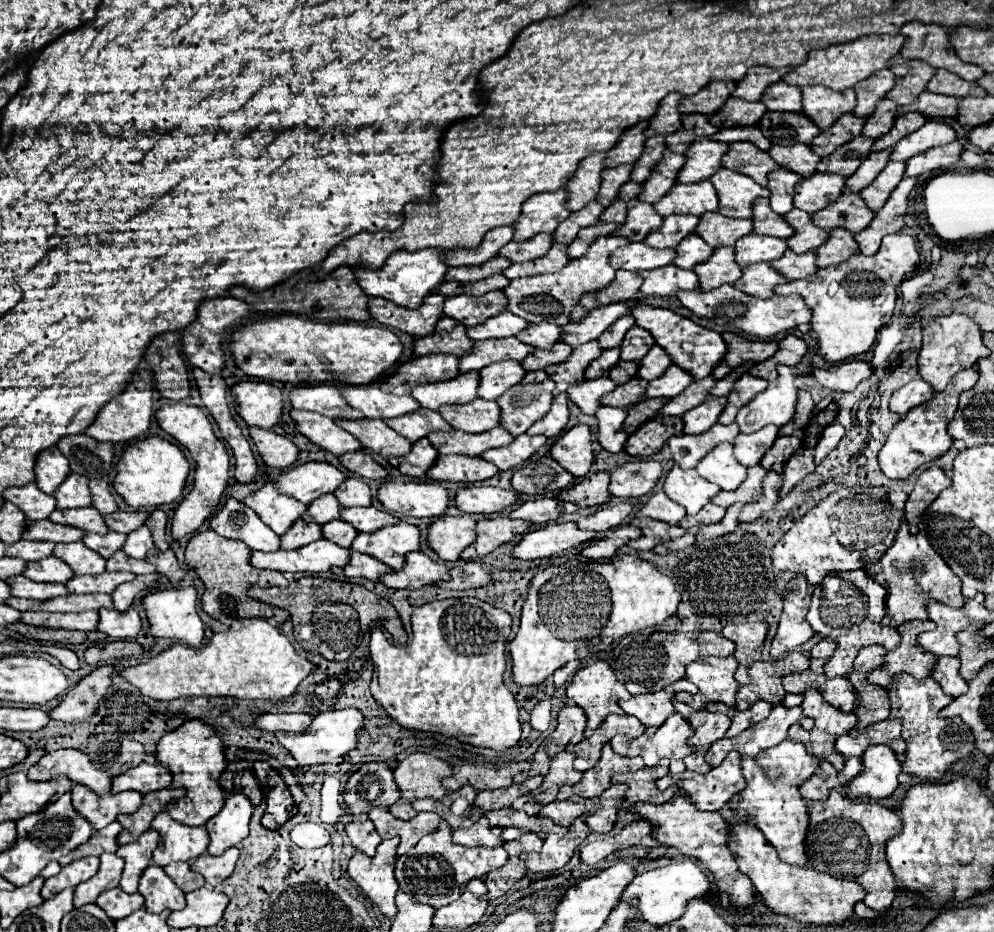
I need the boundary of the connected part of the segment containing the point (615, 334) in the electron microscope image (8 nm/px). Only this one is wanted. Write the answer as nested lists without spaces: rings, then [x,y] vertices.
[[[626,314],[622,318],[618,318],[606,332],[602,332],[602,336],[598,338],[600,348],[616,348],[622,344],[624,334],[634,326],[634,318],[632,314]]]

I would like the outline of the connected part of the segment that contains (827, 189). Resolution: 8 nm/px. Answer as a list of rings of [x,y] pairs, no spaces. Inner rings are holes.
[[[814,174],[806,180],[802,180],[794,190],[794,206],[804,212],[818,212],[826,206],[830,206],[844,190],[844,176],[826,176],[826,174]]]

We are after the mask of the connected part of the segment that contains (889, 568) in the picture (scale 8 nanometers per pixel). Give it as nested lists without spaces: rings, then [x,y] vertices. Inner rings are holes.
[[[902,522],[892,548],[876,564],[868,564],[864,570],[868,572],[872,580],[880,582],[888,592],[900,594],[900,600],[902,596],[906,598],[906,594],[910,596],[910,610],[888,610],[888,618],[892,620],[894,628],[898,628],[900,624],[912,618],[928,620],[928,614],[926,614],[928,600],[940,600],[942,604],[948,604],[952,608],[962,608],[966,602],[964,596],[960,594],[960,588],[962,588],[960,578],[950,570],[950,566],[942,560],[942,556],[932,548],[926,534],[924,532],[920,532],[918,536],[910,534],[906,522]],[[914,598],[916,598],[916,604],[914,604]]]

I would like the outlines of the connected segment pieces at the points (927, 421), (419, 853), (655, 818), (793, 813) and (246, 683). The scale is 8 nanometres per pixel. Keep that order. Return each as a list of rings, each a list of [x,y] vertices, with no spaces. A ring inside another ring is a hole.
[[[970,368],[970,370],[962,370],[958,372],[950,384],[946,386],[946,390],[938,392],[932,396],[932,400],[928,400],[926,404],[920,404],[918,408],[912,408],[898,424],[896,428],[890,432],[888,440],[884,442],[878,460],[880,460],[880,468],[888,478],[898,478],[898,480],[906,480],[916,468],[920,468],[926,462],[932,462],[940,456],[944,456],[950,446],[952,446],[952,436],[948,434],[948,422],[954,418],[954,412],[958,408],[958,396],[964,390],[970,390],[978,380],[978,370]]]
[[[442,820],[438,832],[424,836],[410,852],[398,856],[396,860],[396,880],[402,892],[412,894],[414,900],[428,904],[432,908],[442,908],[458,900],[472,878],[482,878],[488,872],[504,866],[508,862],[508,852],[504,848],[466,848],[452,842],[452,828]]]
[[[676,794],[672,798],[674,802],[666,802],[662,806],[656,806],[656,804],[636,804],[632,810],[638,812],[640,816],[644,816],[652,826],[654,826],[654,832],[652,836],[664,844],[664,846],[672,846],[672,848],[678,848],[684,856],[692,856],[692,858],[698,858],[716,878],[716,884],[718,884],[718,890],[722,894],[728,894],[730,898],[730,904],[734,908],[750,908],[756,904],[754,896],[756,896],[756,890],[750,882],[748,876],[744,876],[740,870],[738,870],[738,864],[736,864],[736,858],[734,854],[730,852],[728,848],[728,838],[730,838],[730,824],[722,818],[720,812],[700,812],[694,802],[690,800],[688,794]]]
[[[782,740],[778,746],[768,748],[756,758],[742,758],[742,774],[746,778],[746,790],[730,800],[730,808],[754,828],[758,828],[768,844],[778,850],[780,860],[786,864],[808,866],[804,838],[808,830],[808,806],[800,796],[800,786],[818,772],[818,758],[810,756],[802,742]],[[768,750],[776,750],[770,754]]]
[[[254,618],[248,624],[244,624],[238,630],[226,630],[218,632],[210,638],[208,644],[200,648],[192,648],[186,644],[174,644],[148,660],[146,664],[130,666],[122,670],[122,678],[128,680],[132,686],[136,686],[144,696],[154,700],[174,700],[180,696],[232,696],[232,698],[248,698],[248,700],[284,700],[292,696],[298,688],[298,684],[310,674],[314,666],[296,654],[290,640],[272,624],[268,624],[262,618]]]

